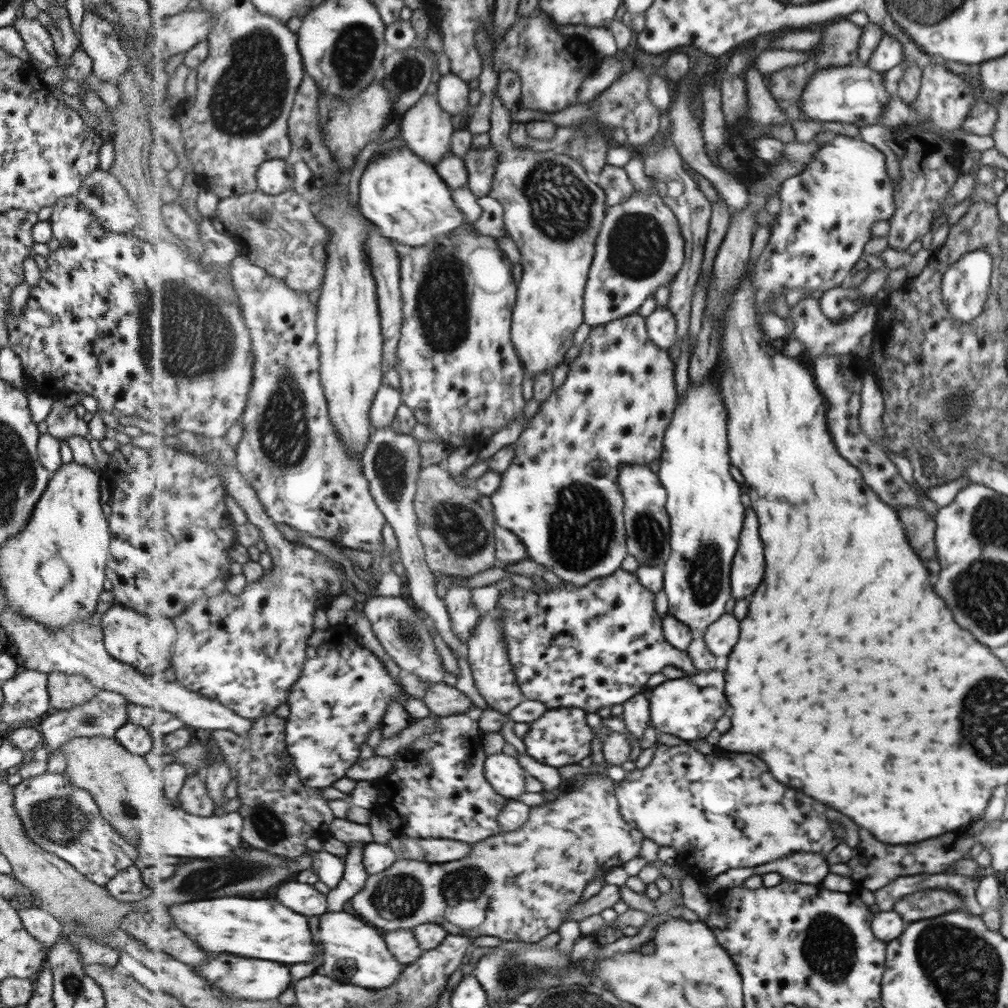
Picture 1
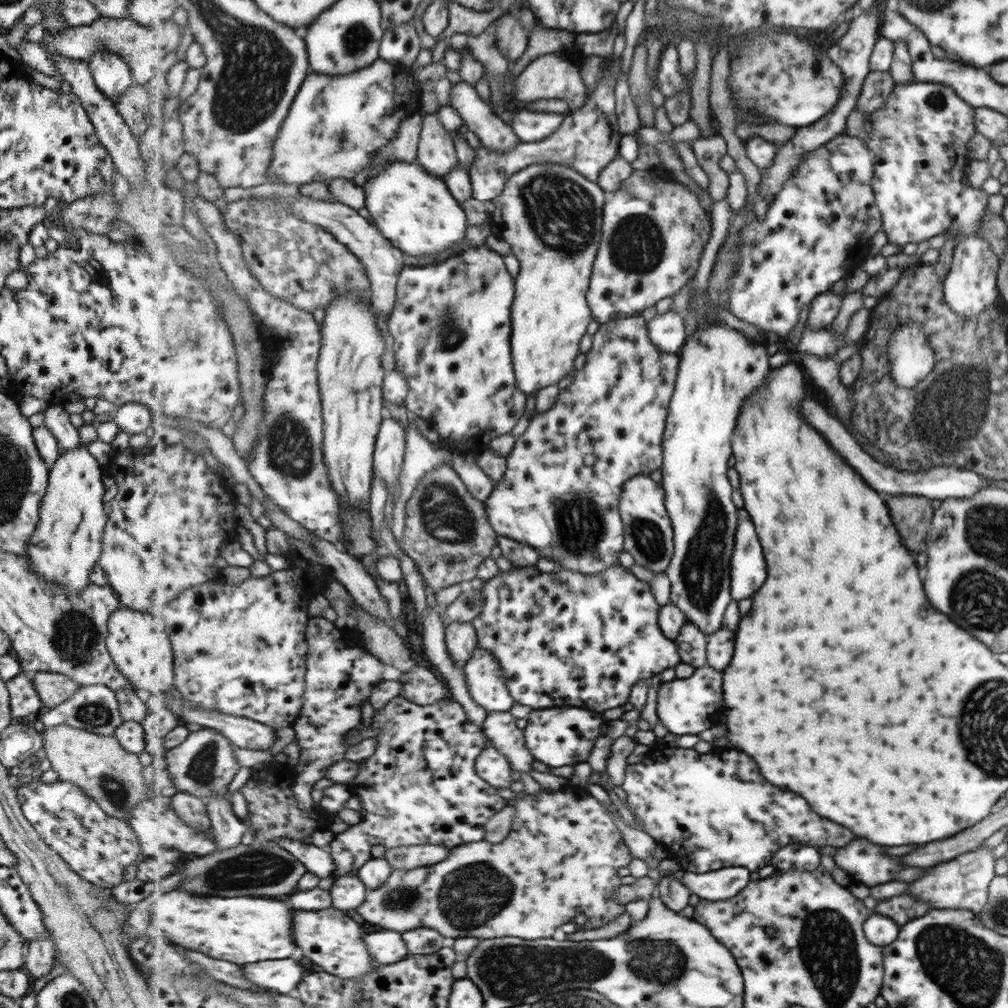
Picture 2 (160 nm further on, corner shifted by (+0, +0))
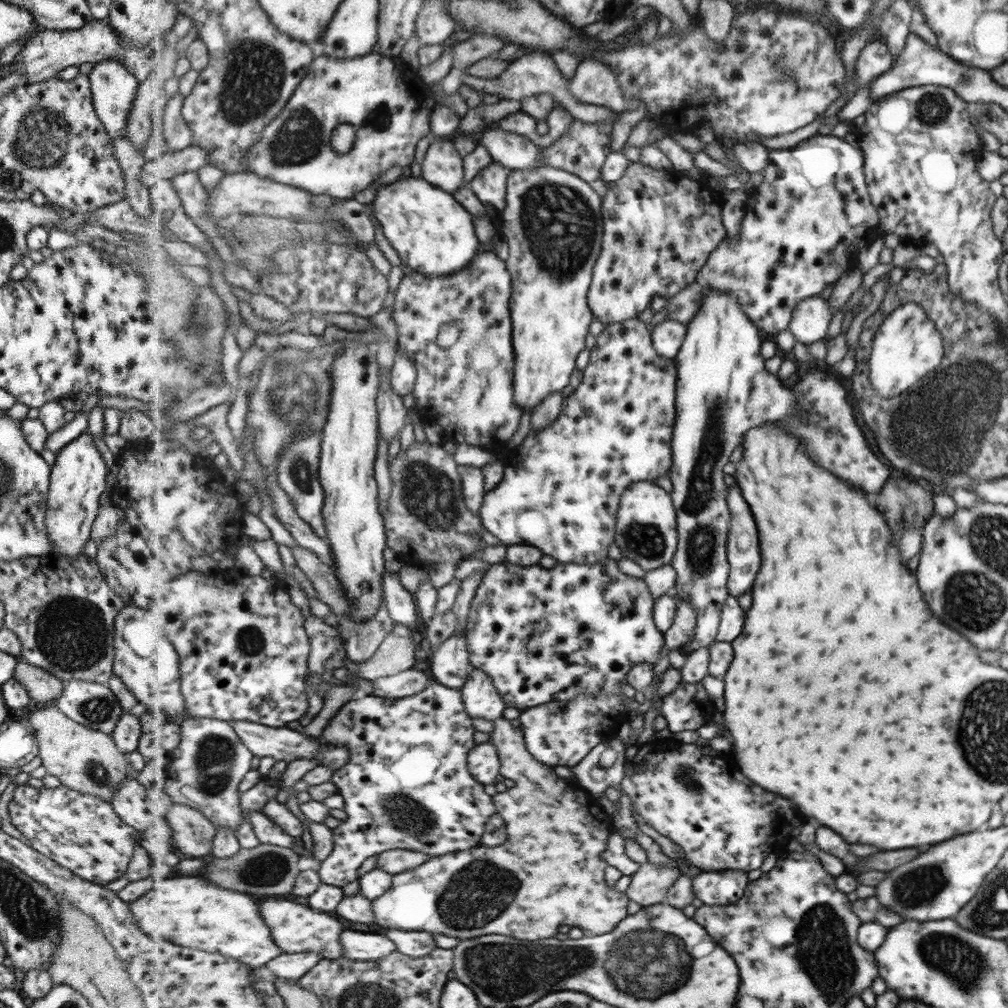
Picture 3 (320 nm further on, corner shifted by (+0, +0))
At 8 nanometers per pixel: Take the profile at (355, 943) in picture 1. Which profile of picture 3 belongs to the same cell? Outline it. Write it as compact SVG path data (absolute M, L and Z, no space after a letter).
M267 898L265 902L261 902L261 914L265 914L265 922L269 922L269 928L273 930L273 940L285 953L321 953L325 960L345 958L340 938L347 928L339 922L335 912L313 910L308 905L297 904L291 900Z

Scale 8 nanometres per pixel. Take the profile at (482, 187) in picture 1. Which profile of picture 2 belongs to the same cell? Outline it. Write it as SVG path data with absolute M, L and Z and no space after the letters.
M612 76L606 78L592 94L589 94L584 107L566 114L560 129L543 141L521 142L507 153L493 151L484 145L477 149L477 157L469 170L474 198L490 206L495 198L501 196L506 182L516 172L532 164L547 162L565 164L577 170L579 174L585 175L585 178L597 182L601 171L620 155L619 148L624 136L617 124L614 85Z

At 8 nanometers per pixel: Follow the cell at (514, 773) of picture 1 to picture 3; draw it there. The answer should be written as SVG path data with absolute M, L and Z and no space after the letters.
M490 741L476 744L469 753L468 767L481 784L495 785L495 780L501 775L500 753L497 746Z

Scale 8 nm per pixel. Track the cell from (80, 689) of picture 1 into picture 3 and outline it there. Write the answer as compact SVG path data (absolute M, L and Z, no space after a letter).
M21 658L16 661L13 677L35 702L47 702L57 698L64 684L60 678L49 674L49 671L30 665Z

